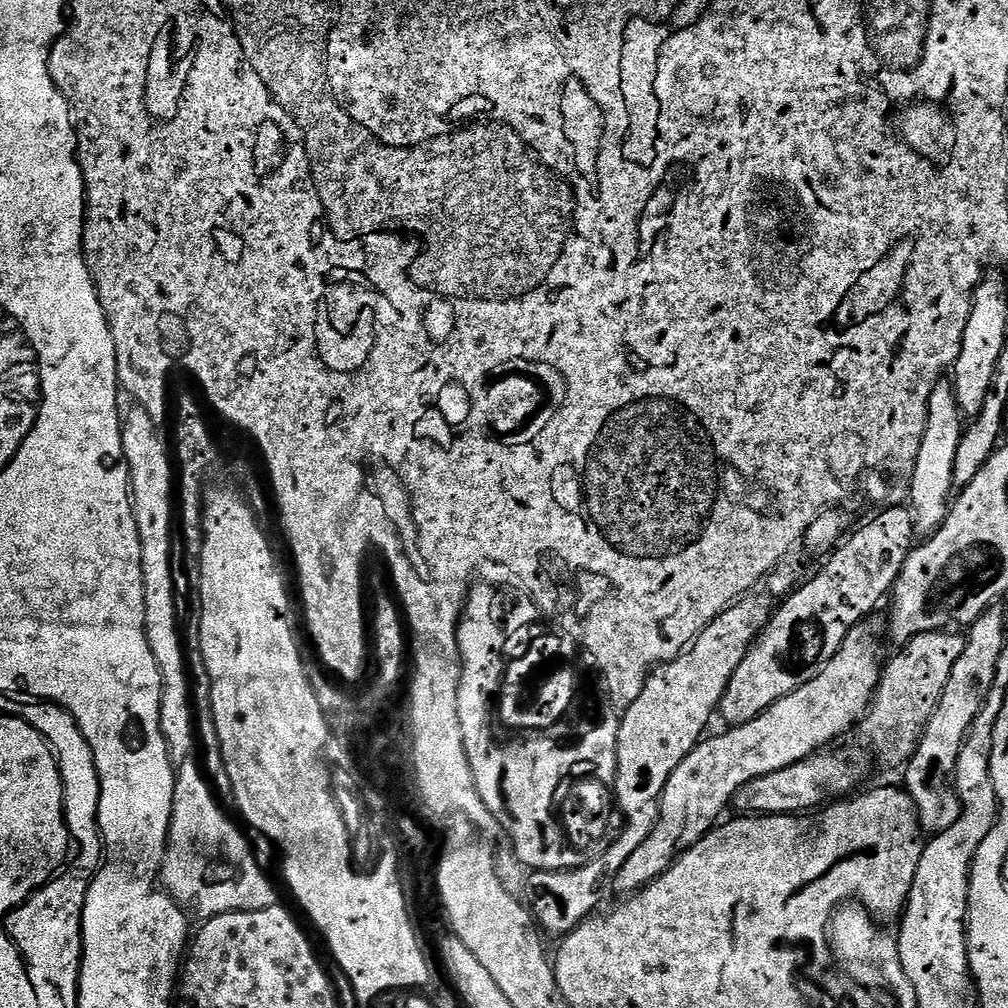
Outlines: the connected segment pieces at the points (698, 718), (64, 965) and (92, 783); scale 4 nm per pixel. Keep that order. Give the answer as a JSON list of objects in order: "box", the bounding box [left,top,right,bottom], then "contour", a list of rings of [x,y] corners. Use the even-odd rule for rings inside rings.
[{"box":[531,594,774,938],"contour":[[[749,594],[737,599],[732,607],[727,608],[718,618],[714,618],[714,622],[707,624],[675,660],[656,665],[648,676],[648,681],[642,686],[642,694],[638,694],[638,698],[634,698],[634,702],[623,709],[616,739],[616,802],[624,823],[622,831],[595,864],[587,864],[566,872],[531,873],[531,907],[534,909],[537,925],[545,933],[553,932],[556,938],[563,937],[593,915],[599,909],[596,907],[599,906],[600,899],[607,894],[608,888],[610,892],[610,882],[615,881],[626,858],[630,858],[630,854],[634,854],[634,850],[638,850],[638,846],[642,846],[642,842],[650,838],[660,817],[660,799],[666,790],[666,782],[670,782],[670,774],[674,774],[678,762],[682,762],[682,758],[686,758],[686,754],[690,754],[690,750],[694,750],[696,745],[705,739],[709,731],[708,723],[711,722],[712,715],[717,715],[720,699],[726,694],[734,670],[738,670],[742,658],[746,658],[748,649],[755,644],[756,637],[767,626],[768,619],[773,614],[774,600],[772,604],[770,597],[756,595]]]},{"box":[6,879,86,995],"contour":[[[60,879],[49,880],[20,907],[12,909],[6,921],[6,931],[16,947],[28,953],[28,959],[41,981],[60,980],[59,991],[74,995],[79,991],[80,960],[84,957],[82,918],[86,888],[76,880]]]},{"box":[18,702,102,855],"contour":[[[24,702],[18,709],[20,719],[32,724],[40,731],[60,765],[60,777],[64,783],[64,817],[68,820],[71,839],[80,843],[80,848],[90,855],[101,855],[102,837],[100,835],[100,775],[94,762],[92,747],[86,742],[76,720],[66,709],[51,702]]]}]

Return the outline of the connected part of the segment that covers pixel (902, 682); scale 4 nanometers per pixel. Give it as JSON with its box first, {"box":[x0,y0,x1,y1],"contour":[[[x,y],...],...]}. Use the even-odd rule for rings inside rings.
{"box":[858,630,966,765],"contour":[[[956,630],[927,632],[918,634],[908,644],[899,649],[896,657],[889,659],[880,676],[880,685],[876,687],[876,695],[863,720],[858,725],[858,733],[872,747],[872,752],[884,764],[907,765],[911,760],[920,740],[924,737],[926,726],[942,698],[942,690],[946,690],[946,682],[950,682],[950,674],[954,670],[954,662],[962,655],[966,643],[965,637]]]}

